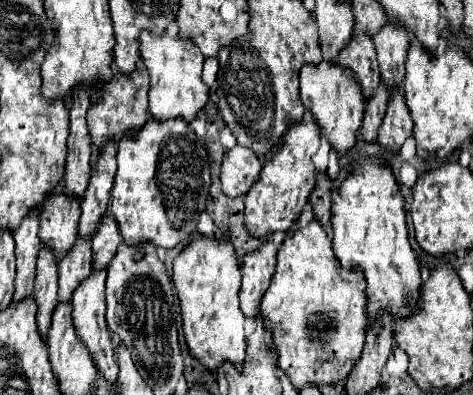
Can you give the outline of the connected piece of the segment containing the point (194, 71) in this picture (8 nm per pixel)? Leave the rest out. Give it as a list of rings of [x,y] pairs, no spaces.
[[[149,32],[141,34],[141,58],[149,70],[151,88],[149,88],[149,114],[157,122],[183,118],[185,122],[193,122],[197,114],[205,108],[209,100],[209,86],[201,80],[203,70],[203,54],[191,40],[171,38],[167,32],[161,36],[153,36]]]

